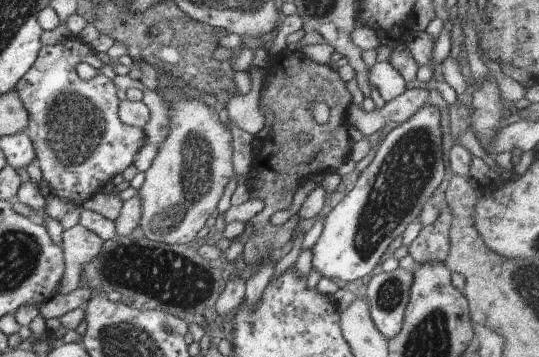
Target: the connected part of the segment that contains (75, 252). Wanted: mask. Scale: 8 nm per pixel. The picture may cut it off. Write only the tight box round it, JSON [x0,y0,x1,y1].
[58,223,103,294]

